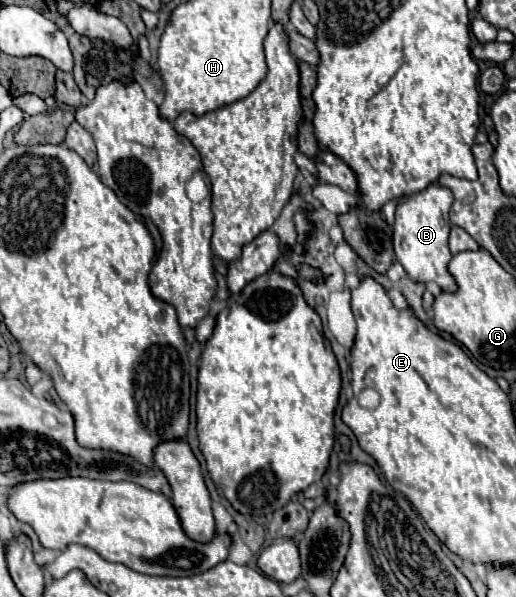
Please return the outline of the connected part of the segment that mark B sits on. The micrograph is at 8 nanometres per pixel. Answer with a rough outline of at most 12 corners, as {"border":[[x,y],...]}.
{"border":[[438,182],[398,200],[396,260],[414,282],[456,290]]}

